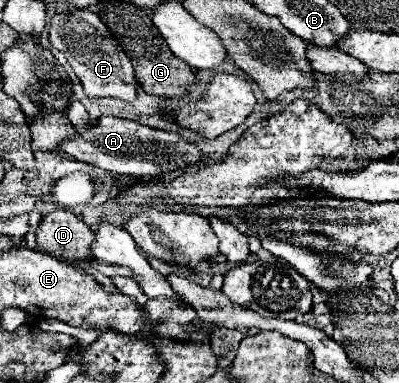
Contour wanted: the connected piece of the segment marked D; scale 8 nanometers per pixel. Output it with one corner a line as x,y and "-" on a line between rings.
57,207
45,215
35,229
39,247
57,259
65,259
79,267
83,261
93,257
91,243
95,239
93,231
85,225
81,217
73,211

